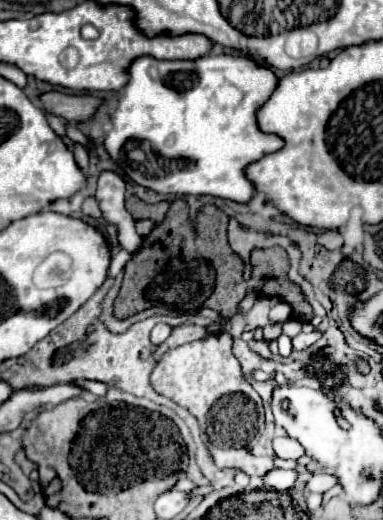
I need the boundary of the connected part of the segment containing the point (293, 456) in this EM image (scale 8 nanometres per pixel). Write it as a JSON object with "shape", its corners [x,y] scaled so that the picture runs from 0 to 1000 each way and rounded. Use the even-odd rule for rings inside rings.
{"shape":[[[755,840],[718,842],[710,858],[721,875],[747,885],[775,885],[796,873],[791,858],[773,846]]]}

